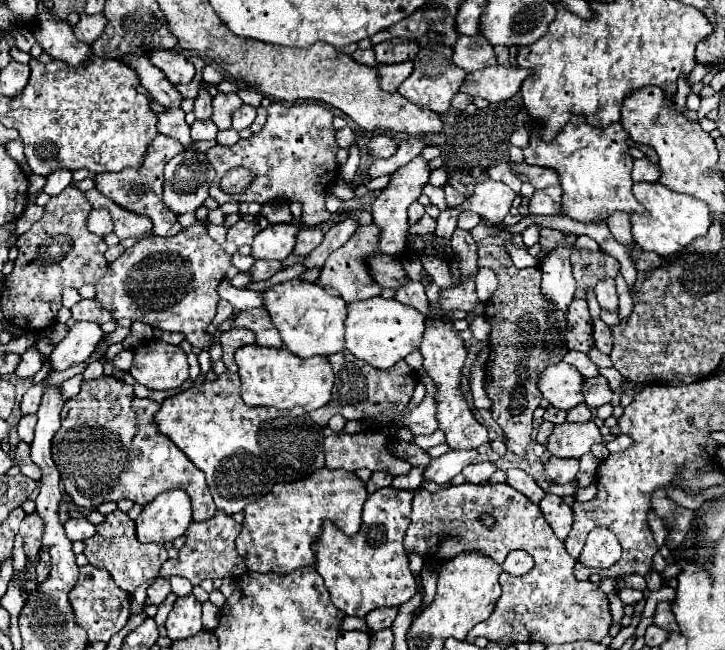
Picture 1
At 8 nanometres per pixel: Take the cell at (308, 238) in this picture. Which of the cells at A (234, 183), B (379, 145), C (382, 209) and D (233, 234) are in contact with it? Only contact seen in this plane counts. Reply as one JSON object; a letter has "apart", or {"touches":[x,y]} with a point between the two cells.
{"A":"apart","B":"apart","C":"apart","D":"apart"}

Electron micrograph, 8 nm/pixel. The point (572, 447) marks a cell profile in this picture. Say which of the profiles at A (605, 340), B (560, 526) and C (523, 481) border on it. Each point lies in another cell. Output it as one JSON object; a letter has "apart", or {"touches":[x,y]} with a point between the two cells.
{"A":"apart","B":"apart","C":"apart"}

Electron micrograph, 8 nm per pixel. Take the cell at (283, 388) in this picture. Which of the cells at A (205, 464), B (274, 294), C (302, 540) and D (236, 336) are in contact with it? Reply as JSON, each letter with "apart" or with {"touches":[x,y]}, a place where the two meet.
{"A":{"touches":[264,405]},"B":{"touches":[303,357]},"C":"apart","D":{"touches":[234,354]}}

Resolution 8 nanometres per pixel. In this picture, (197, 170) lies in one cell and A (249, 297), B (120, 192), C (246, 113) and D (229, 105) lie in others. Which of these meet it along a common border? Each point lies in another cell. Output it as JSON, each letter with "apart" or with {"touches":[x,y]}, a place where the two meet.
{"A":"apart","B":{"touches":[163,184]},"C":"apart","D":"apart"}

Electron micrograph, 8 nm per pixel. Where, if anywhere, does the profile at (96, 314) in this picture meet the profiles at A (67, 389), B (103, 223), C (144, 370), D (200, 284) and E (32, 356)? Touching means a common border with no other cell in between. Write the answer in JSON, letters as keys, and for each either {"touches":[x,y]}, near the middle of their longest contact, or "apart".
{"A":"apart","B":"apart","C":"apart","D":{"touches":[103,307]},"E":"apart"}

